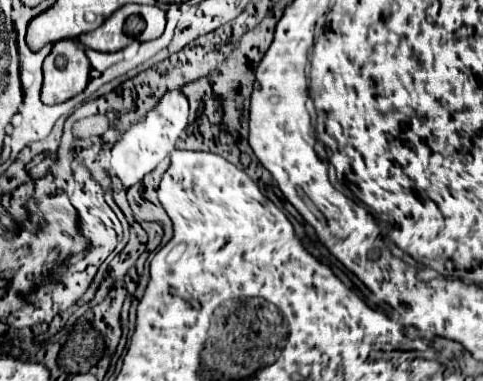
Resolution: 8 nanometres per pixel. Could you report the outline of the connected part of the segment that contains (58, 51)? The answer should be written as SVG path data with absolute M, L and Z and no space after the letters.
M71 40L57 42L43 62L41 100L57 104L81 94L89 82L89 72L91 64L83 48Z

